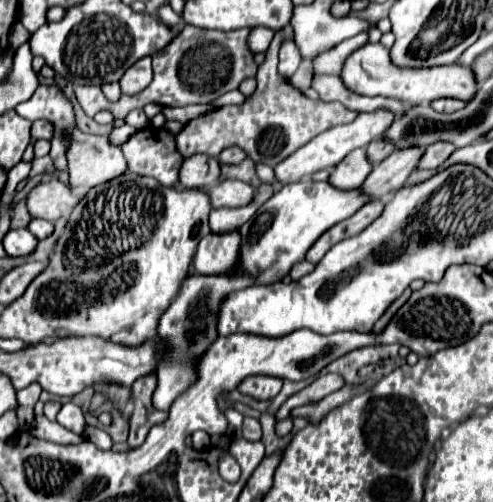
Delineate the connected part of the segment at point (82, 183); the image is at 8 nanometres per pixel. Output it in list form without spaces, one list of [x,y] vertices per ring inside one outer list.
[[[79,128],[67,132],[71,132],[71,146],[67,146],[71,188],[85,192],[127,170],[121,148],[109,144],[105,136],[85,134]]]

